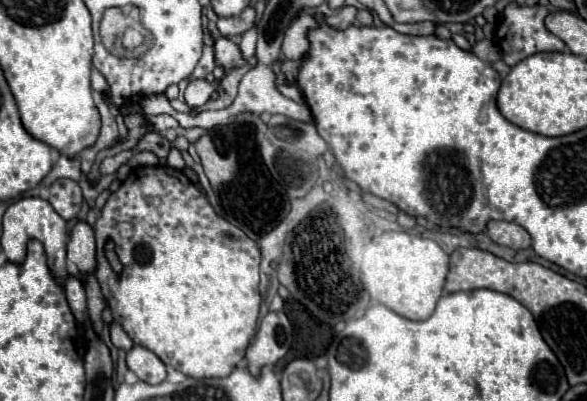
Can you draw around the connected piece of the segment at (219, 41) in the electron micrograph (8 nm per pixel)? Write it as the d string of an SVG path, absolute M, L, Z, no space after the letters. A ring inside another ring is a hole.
M212 21L208 23L208 31L210 31L212 39L214 39L214 59L216 59L216 65L220 65L224 71L248 65L248 59L242 57L240 45L234 43L234 41L230 41L228 37L220 35L218 29L216 29L216 25Z

